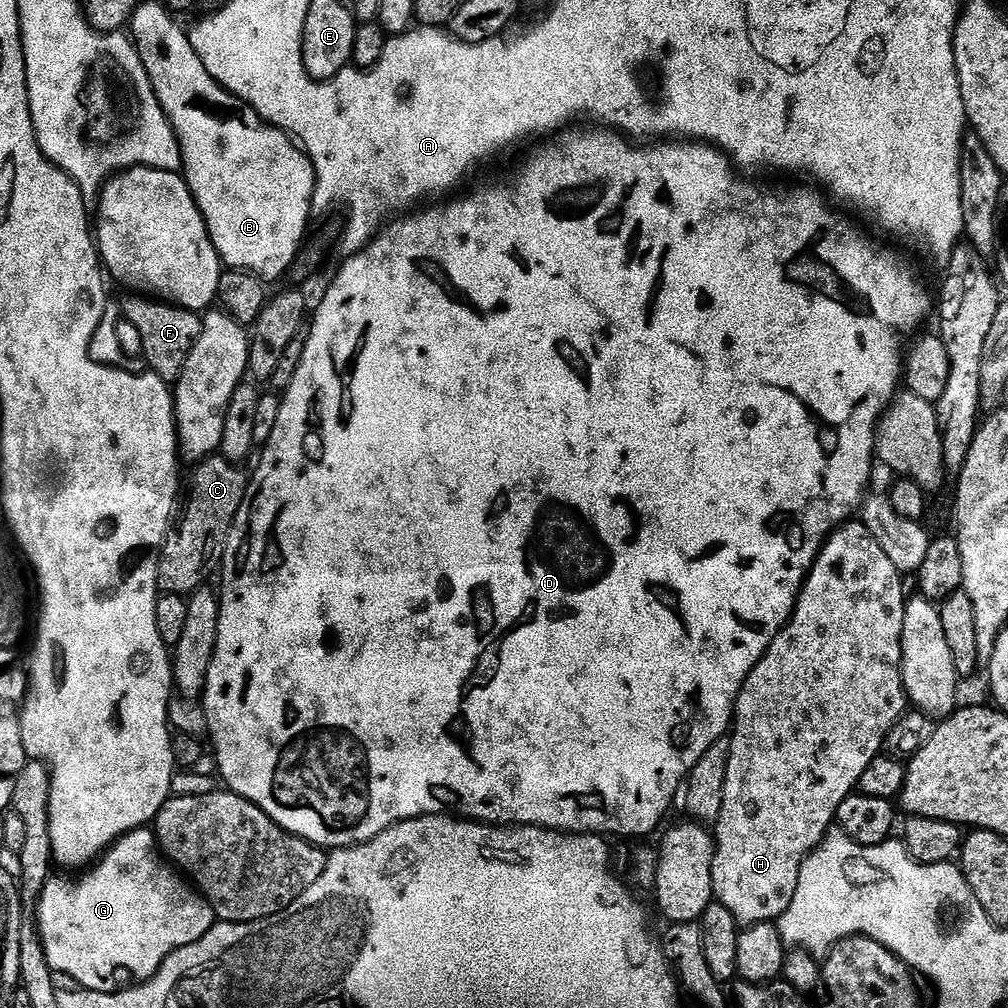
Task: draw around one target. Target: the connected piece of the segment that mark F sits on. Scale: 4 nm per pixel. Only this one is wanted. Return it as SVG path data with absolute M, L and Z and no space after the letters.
M144 294L128 295L132 296L125 298L122 316L140 339L140 348L144 351L143 363L163 380L174 382L182 374L186 358L190 358L190 350L194 350L194 342L198 342L202 334L204 322L201 313Z

